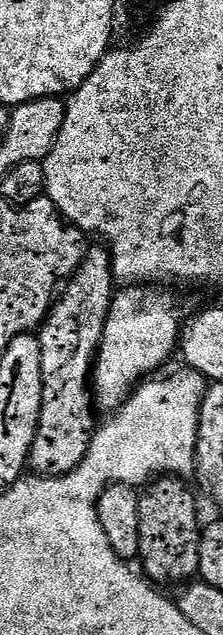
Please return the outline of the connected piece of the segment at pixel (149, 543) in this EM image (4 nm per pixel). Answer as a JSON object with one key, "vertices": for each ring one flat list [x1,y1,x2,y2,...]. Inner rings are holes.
{"vertices":[[163,475,147,484,141,490,138,506,140,507,140,551,138,557,146,570,145,576,155,586,178,585,189,582,199,576,200,551,198,544,202,538,203,526,198,525,198,501,194,493,185,485,183,478,178,475]]}

